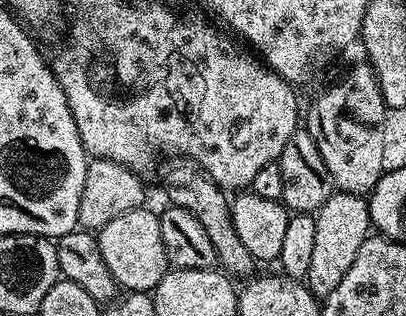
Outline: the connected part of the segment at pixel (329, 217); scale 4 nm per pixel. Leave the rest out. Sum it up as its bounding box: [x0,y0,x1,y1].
[307,192,371,300]

